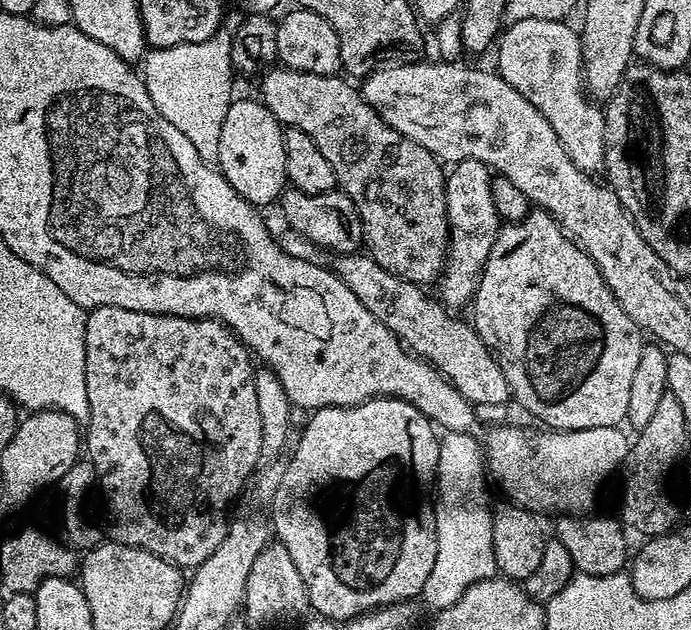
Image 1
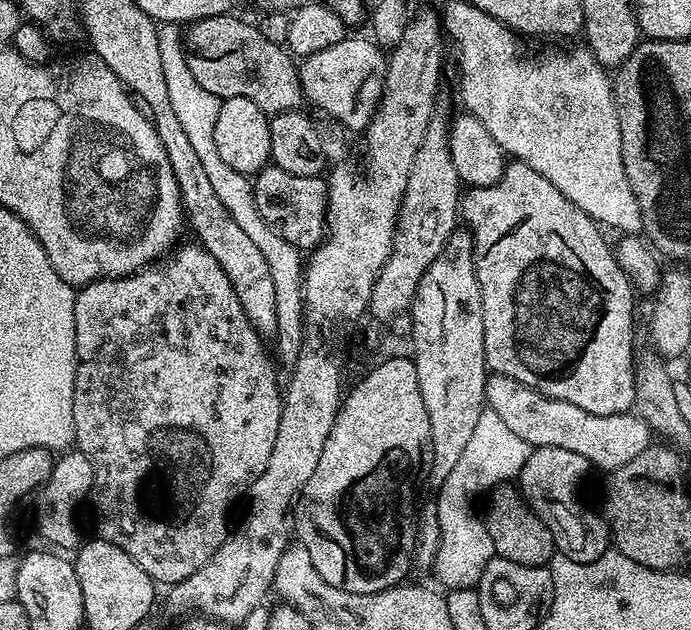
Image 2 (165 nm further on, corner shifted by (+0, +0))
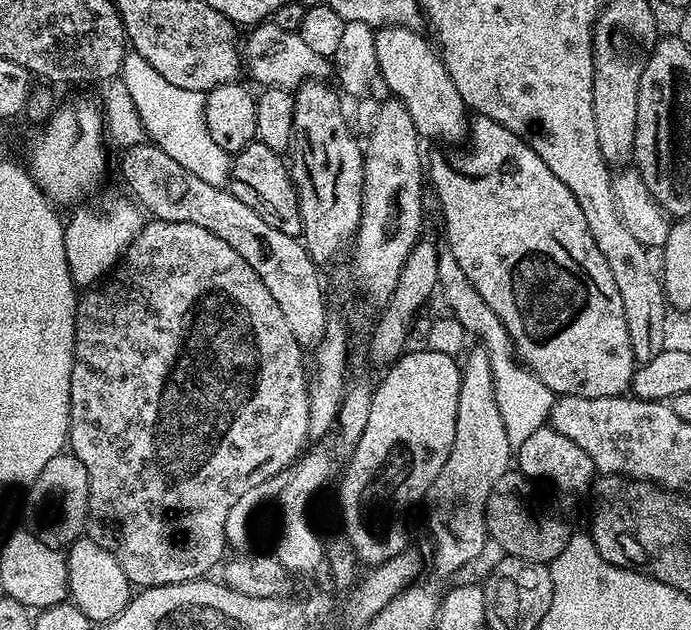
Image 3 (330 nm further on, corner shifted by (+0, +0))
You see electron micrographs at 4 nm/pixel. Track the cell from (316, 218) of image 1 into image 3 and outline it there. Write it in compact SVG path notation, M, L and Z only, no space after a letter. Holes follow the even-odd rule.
M259 142L247 144L242 151L232 156L232 169L228 175L226 188L238 198L243 205L250 206L262 222L270 222L274 230L282 230L282 234L290 234L299 237L302 233L302 214L298 206L298 194L296 193L296 183L292 181L292 174L287 163L282 161L281 153L270 150L270 146Z

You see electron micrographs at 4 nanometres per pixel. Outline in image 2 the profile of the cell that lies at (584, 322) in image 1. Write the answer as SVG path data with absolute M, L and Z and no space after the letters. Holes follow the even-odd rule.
M519 162L505 163L502 178L494 182L494 186L468 188L462 196L462 220L467 231L472 234L472 249L478 274L478 286L482 290L482 330L484 331L484 362L497 376L509 376L543 396L558 398L562 402L570 402L570 406L578 406L590 414L622 414L632 412L635 402L635 370L633 368L633 349L636 328L632 325L632 295L634 289L628 276L620 269L616 261L615 251L604 241L605 233L601 225L591 220L554 182L542 178L538 170L529 164Z

